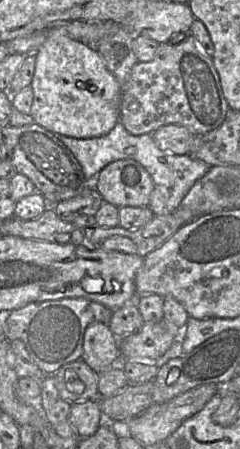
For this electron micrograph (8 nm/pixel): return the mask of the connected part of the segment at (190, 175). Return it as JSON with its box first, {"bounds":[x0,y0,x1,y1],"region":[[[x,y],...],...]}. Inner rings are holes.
{"bounds":[55,121,210,209],"region":[[[119,121],[109,133],[101,137],[76,139],[60,134],[55,135],[73,153],[89,182],[93,182],[98,173],[111,162],[125,159],[138,162],[149,173],[155,186],[165,186],[169,190],[168,208],[170,209],[179,207],[190,188],[206,174],[210,167],[191,155],[176,155],[162,151],[156,145],[151,134],[132,135]]]}

